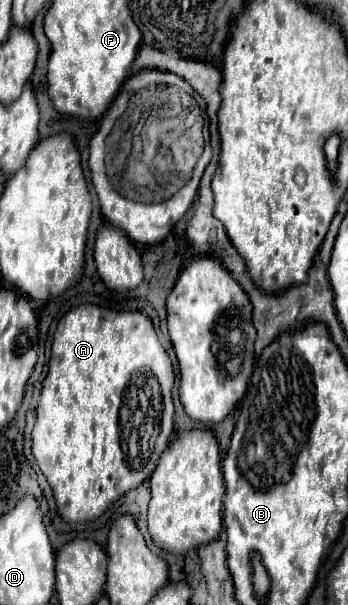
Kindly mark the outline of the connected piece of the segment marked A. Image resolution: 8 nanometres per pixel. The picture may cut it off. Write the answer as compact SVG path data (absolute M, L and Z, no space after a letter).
M79 305L65 313L51 345L49 373L37 405L33 455L53 489L57 511L65 521L89 521L125 491L151 477L173 433L173 365L157 341L151 319L141 311L111 311L99 305Z

